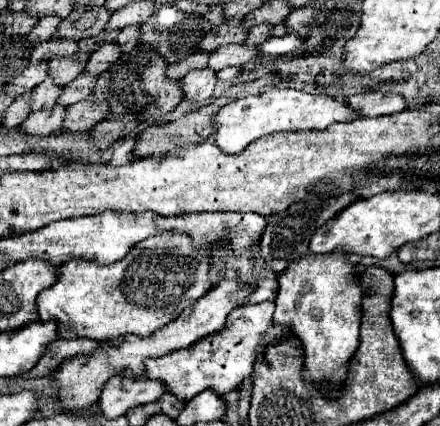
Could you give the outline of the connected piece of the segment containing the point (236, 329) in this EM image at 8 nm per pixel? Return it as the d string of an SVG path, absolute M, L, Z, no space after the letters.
M274 302L238 306L232 310L226 326L220 332L210 334L198 340L196 344L170 352L166 356L148 358L144 364L146 376L162 380L168 392L184 400L192 400L206 388L212 388L216 394L226 394L254 372L254 364L264 358L266 346L278 344L280 340L286 340L290 336L290 328L274 324L272 314L274 314Z

